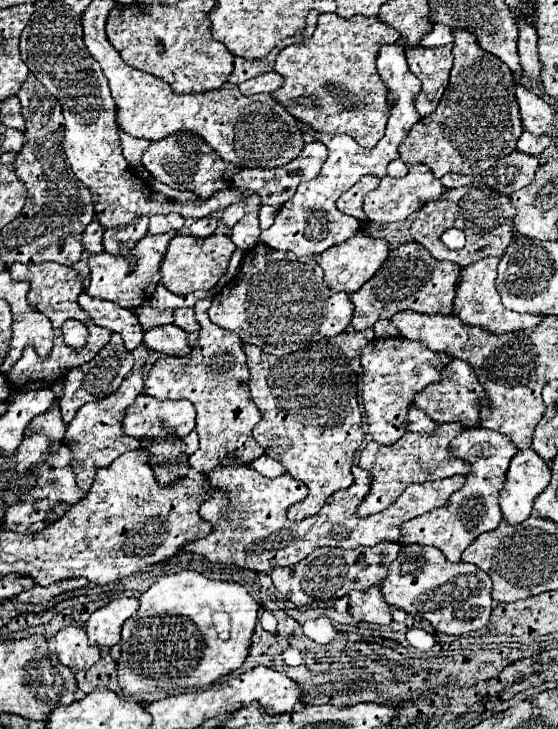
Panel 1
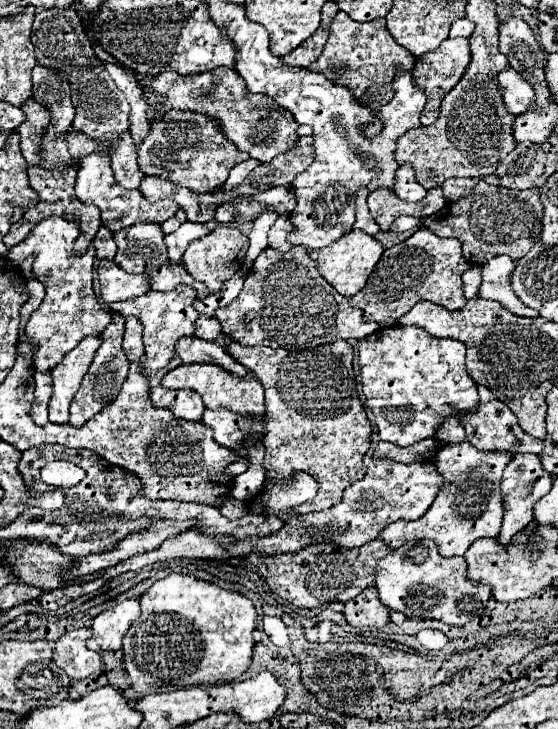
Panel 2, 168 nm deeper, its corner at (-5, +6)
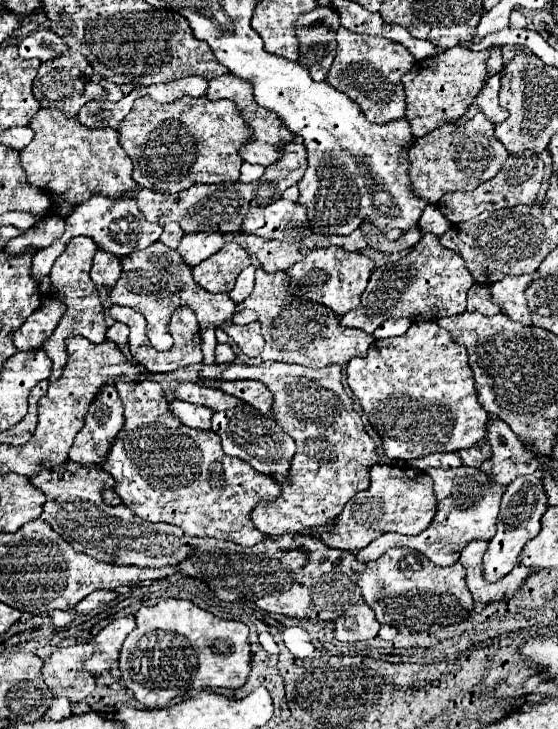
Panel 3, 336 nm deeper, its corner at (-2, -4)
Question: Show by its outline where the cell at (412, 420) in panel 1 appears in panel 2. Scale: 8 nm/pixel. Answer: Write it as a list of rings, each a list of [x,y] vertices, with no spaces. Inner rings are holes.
[[[448,420],[448,424],[444,424],[444,428],[440,428],[440,432],[436,434],[438,440],[442,442],[450,442],[450,444],[458,444],[458,442],[466,442],[466,432],[464,432],[464,426],[460,424],[460,420]]]

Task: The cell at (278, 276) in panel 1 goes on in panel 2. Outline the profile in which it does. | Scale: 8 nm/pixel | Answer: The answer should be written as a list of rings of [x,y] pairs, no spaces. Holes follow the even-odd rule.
[[[296,246],[286,254],[266,248],[248,272],[238,298],[226,308],[216,310],[214,318],[222,324],[224,334],[238,344],[262,344],[284,350],[316,348],[336,340],[362,340],[380,328],[374,322],[364,322],[364,312],[352,308],[348,298],[338,294],[316,272],[316,262],[304,246]],[[250,310],[256,312],[256,318],[246,326],[244,316]]]

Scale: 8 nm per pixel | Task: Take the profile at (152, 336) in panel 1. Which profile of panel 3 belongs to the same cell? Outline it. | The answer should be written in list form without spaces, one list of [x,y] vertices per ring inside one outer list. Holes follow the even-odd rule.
[[[201,380],[203,384],[207,382],[207,386],[213,386],[213,388],[219,388],[247,404],[251,404],[253,408],[257,408],[259,412],[263,414],[269,414],[271,410],[271,392],[261,384],[261,382],[253,382],[253,380]]]

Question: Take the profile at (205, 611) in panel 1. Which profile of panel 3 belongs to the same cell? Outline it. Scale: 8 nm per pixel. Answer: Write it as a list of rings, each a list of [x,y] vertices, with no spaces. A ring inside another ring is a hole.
[[[167,598],[155,606],[141,606],[135,614],[137,628],[125,638],[119,668],[121,680],[133,692],[135,700],[145,708],[165,708],[171,700],[203,688],[241,688],[247,682],[251,670],[251,650],[249,650],[249,628],[239,620],[223,620],[211,612],[197,608],[189,600]]]

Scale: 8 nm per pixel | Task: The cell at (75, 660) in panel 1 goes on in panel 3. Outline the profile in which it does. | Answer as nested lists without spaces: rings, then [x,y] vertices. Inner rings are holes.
[[[89,642],[59,648],[51,654],[51,660],[43,666],[43,680],[55,698],[69,698],[71,702],[81,702],[95,688],[95,676],[83,670],[85,658],[93,654]]]

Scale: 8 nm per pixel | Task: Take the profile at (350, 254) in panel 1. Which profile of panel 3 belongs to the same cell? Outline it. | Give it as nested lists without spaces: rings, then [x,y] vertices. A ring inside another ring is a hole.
[[[337,248],[311,250],[301,262],[293,264],[287,270],[287,276],[291,280],[289,290],[293,288],[295,294],[301,294],[307,300],[325,304],[327,308],[331,308],[339,316],[343,316],[349,310],[359,306],[361,294],[369,282],[373,268],[375,268],[375,262],[361,252],[347,252],[347,250],[337,250]]]

